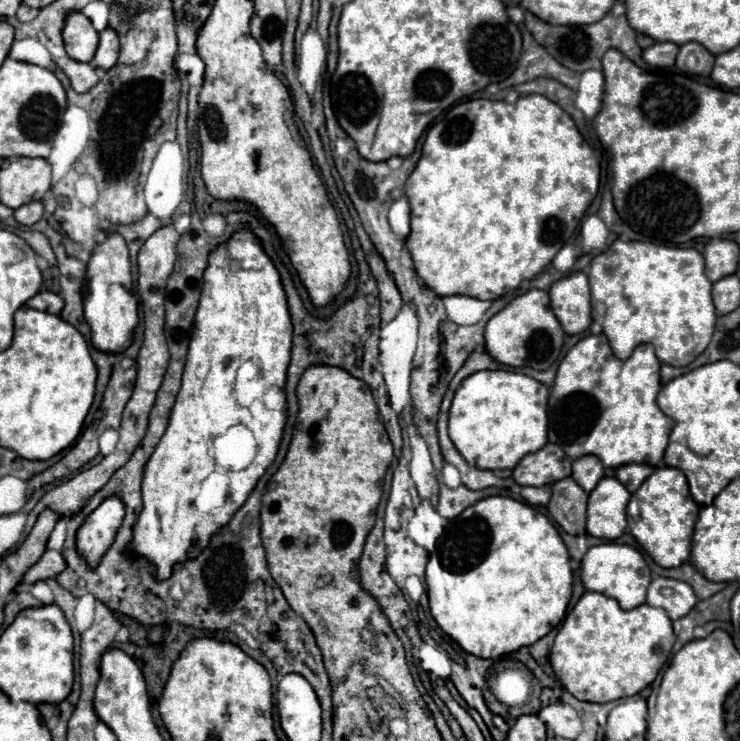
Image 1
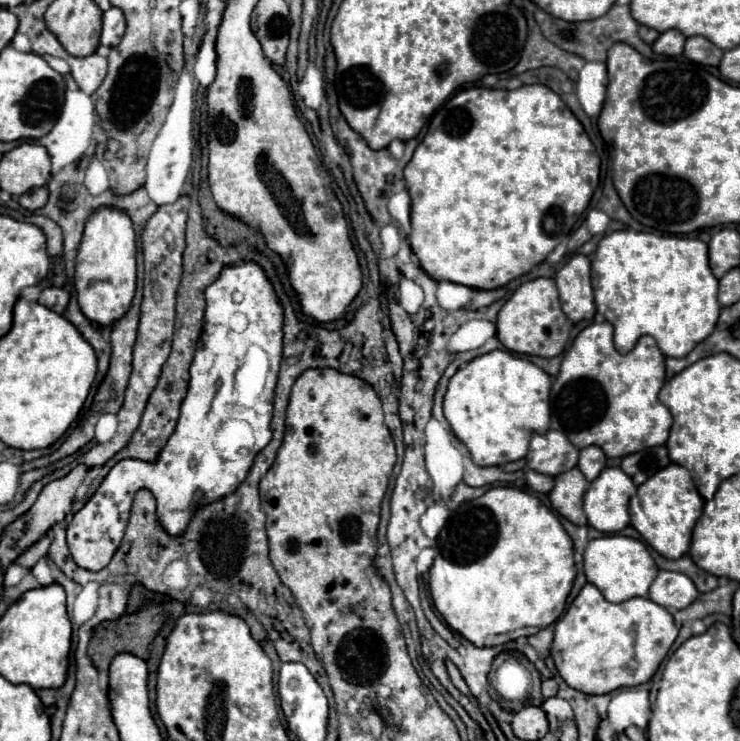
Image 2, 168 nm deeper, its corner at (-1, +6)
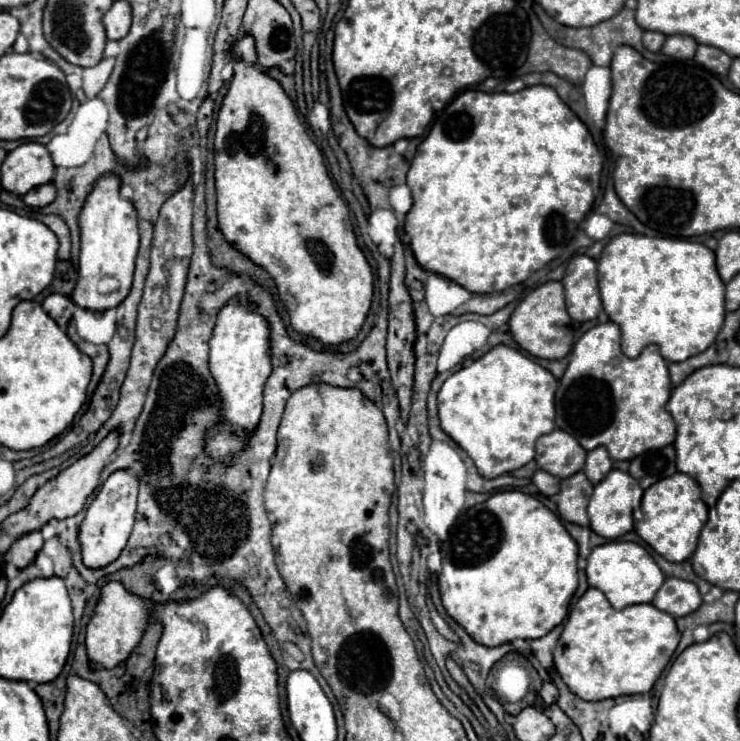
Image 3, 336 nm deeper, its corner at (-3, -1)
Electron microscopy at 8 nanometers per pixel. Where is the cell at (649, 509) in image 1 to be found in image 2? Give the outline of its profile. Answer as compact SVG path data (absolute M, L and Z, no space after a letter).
M671 463L638 487L636 495L630 499L629 513L631 525L657 553L667 559L679 559L689 551L691 531L703 513L703 497L697 493L691 473Z

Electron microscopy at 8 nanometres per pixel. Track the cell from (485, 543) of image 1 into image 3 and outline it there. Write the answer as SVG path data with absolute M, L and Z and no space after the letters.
M519 490L497 492L487 502L463 510L449 538L441 542L441 556L443 570L439 574L439 592L443 606L447 614L483 646L499 646L515 638L535 640L545 636L563 622L577 590L577 542L545 504Z

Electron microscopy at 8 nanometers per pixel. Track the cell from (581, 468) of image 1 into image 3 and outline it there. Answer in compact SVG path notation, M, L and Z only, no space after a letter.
M599 446L599 448L591 450L591 452L587 452L587 462L585 462L583 472L587 474L587 478L589 478L593 484L597 484L599 480L603 480L603 476L605 476L611 468L613 468L613 460L611 460L607 448Z

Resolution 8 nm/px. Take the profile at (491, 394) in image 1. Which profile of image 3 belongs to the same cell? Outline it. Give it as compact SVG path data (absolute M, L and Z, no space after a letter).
M497 344L481 358L451 374L439 394L443 432L475 462L483 478L509 474L535 456L535 440L555 428L555 376L527 354Z

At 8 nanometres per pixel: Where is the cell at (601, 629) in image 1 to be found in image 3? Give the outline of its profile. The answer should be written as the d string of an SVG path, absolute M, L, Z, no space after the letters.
M589 588L579 602L573 606L567 624L561 632L557 648L553 650L555 668L561 674L563 682L583 700L607 700L617 696L629 694L647 694L663 668L669 664L677 644L679 644L679 630L675 626L673 616L667 612L657 610L653 604L633 604L623 610L615 610L603 592L597 588Z

